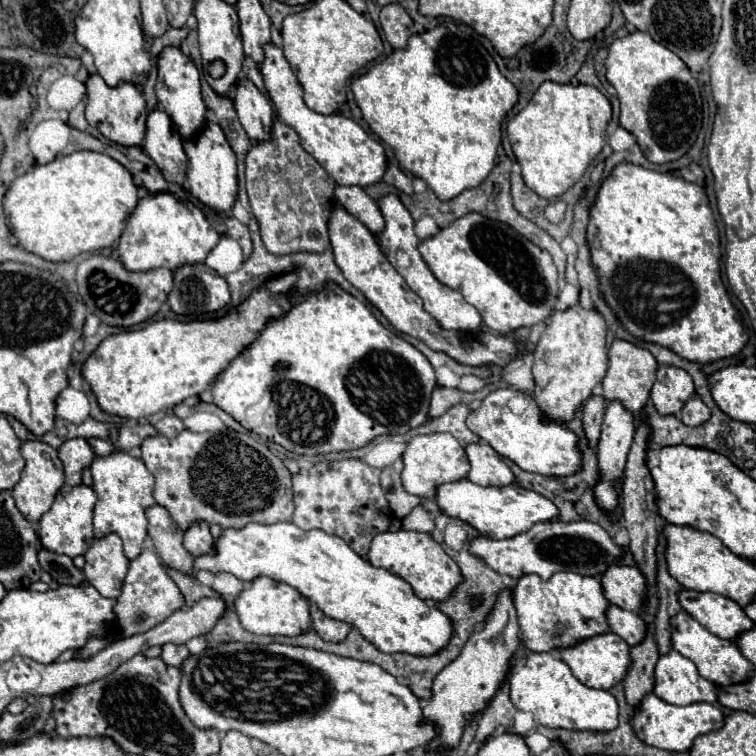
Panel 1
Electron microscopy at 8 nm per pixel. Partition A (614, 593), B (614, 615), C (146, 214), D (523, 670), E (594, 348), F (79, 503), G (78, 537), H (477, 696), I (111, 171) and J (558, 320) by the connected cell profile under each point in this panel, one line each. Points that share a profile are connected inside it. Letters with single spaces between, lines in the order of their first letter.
A
B
C
D
E J
F G
H
I

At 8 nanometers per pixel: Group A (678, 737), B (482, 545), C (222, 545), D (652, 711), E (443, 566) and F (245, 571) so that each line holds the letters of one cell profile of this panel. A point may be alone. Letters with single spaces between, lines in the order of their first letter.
A D
B
C F
E

